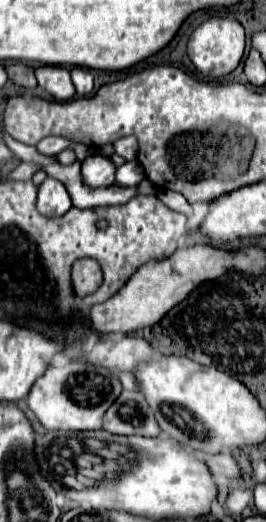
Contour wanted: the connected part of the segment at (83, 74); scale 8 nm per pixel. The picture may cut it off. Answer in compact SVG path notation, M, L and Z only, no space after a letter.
M74 67L72 69L72 83L76 87L76 95L84 97L84 95L90 95L92 89L94 89L94 79L92 79L92 73L84 67Z

